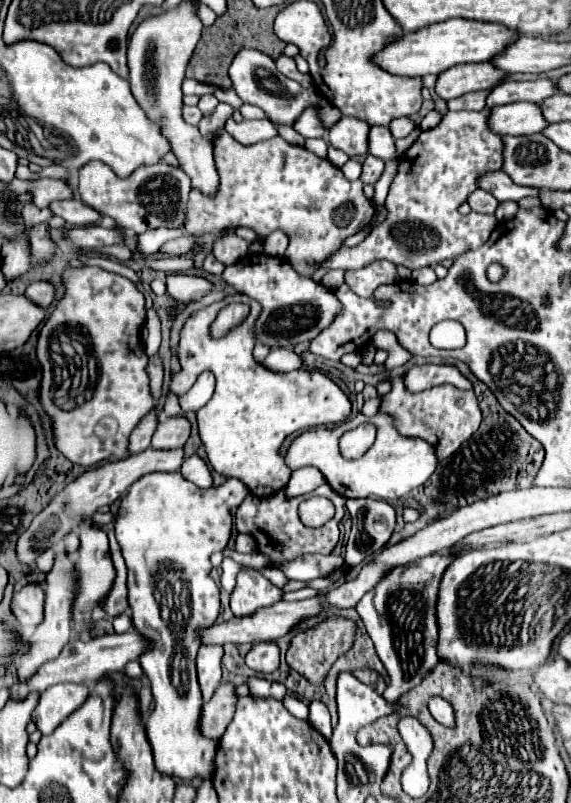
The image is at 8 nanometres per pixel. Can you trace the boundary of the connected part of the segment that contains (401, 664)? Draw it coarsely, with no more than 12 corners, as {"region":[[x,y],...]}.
{"region":[[453,555],[393,569],[357,603],[389,673],[383,693],[437,665],[435,601]]}

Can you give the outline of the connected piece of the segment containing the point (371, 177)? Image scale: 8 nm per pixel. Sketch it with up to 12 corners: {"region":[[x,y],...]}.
{"region":[[367,155],[363,161],[361,181],[375,183],[385,161]]}

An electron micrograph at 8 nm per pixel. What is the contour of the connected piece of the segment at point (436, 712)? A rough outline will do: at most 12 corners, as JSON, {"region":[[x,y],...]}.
{"region":[[439,696],[427,703],[435,721],[451,727],[453,707]]}

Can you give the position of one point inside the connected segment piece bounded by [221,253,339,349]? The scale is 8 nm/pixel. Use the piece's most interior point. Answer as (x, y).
(294, 309)

